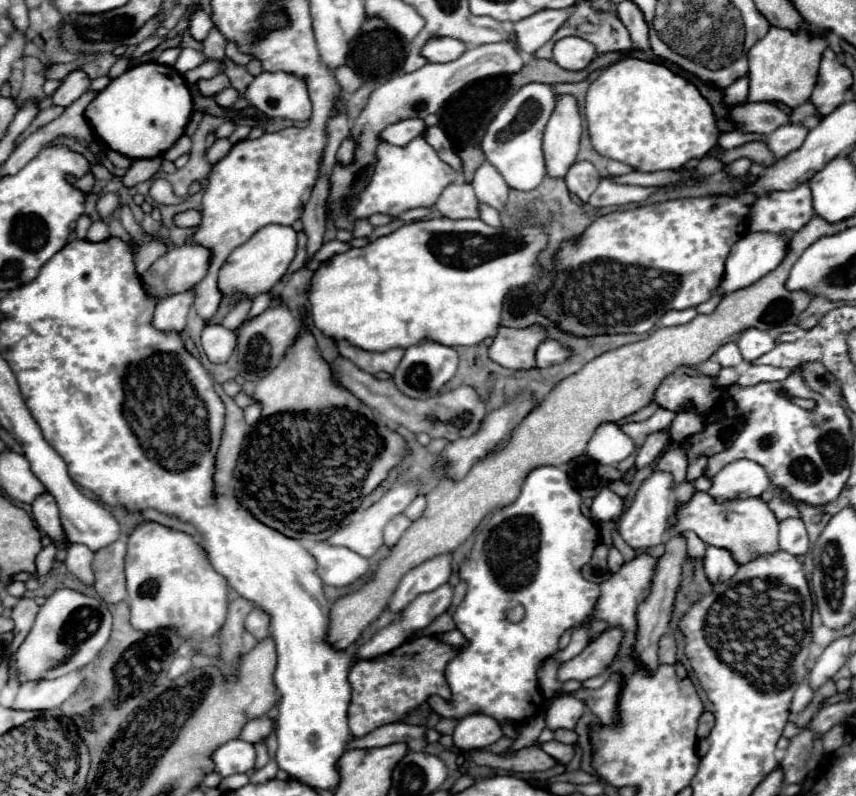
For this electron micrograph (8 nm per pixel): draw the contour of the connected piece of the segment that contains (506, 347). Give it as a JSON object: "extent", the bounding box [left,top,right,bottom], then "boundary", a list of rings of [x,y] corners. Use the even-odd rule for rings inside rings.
{"extent":[489,327,545,369],"boundary":[[[499,327],[491,347],[489,359],[509,369],[531,369],[535,367],[535,349],[545,339],[541,327],[531,329],[507,329]]]}

